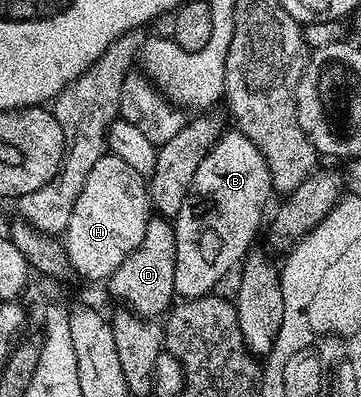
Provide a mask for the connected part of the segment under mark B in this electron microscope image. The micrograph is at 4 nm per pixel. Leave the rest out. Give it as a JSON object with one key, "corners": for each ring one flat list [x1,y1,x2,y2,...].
{"corners":[[227,129,220,141,208,152,208,156,200,160,200,168,196,168,196,176,192,176,192,184,186,193,184,204,172,222,176,242,174,293,179,299,202,298,211,293,215,289,214,285,250,253,270,194,272,195,270,173,260,148,253,146,241,130]]}

